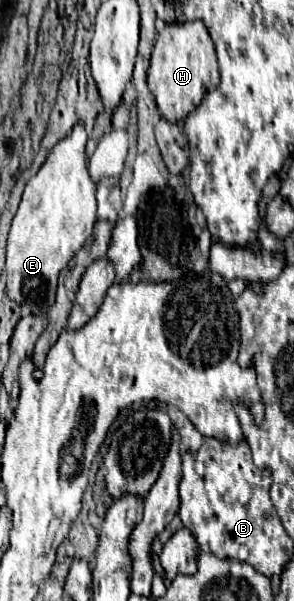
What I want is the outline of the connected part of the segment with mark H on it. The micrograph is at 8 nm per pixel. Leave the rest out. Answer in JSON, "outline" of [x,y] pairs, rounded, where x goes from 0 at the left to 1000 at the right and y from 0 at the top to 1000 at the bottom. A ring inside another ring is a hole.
{"outline":[[[680,32],[633,38],[585,38],[544,52],[510,95],[503,145],[531,161],[551,195],[578,205],[626,201],[667,178],[680,178],[694,158],[735,146],[748,135],[741,100],[707,48]]]}

